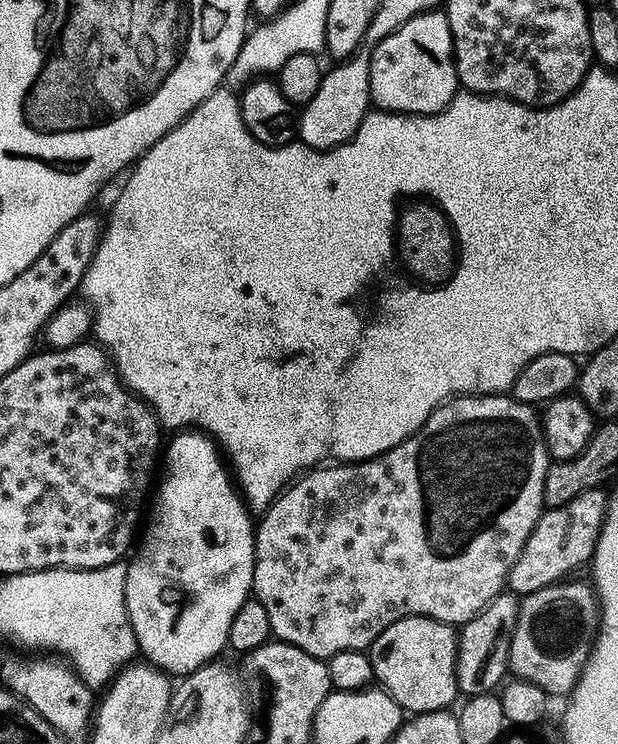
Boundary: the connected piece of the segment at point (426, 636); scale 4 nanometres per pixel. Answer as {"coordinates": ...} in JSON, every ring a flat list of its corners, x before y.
{"coordinates":[[407,616,382,630,367,649,372,663,375,683,398,702,398,706,408,714,421,712,443,712,453,707,458,689,456,687,456,638,458,632,451,624,443,624,425,616]]}

